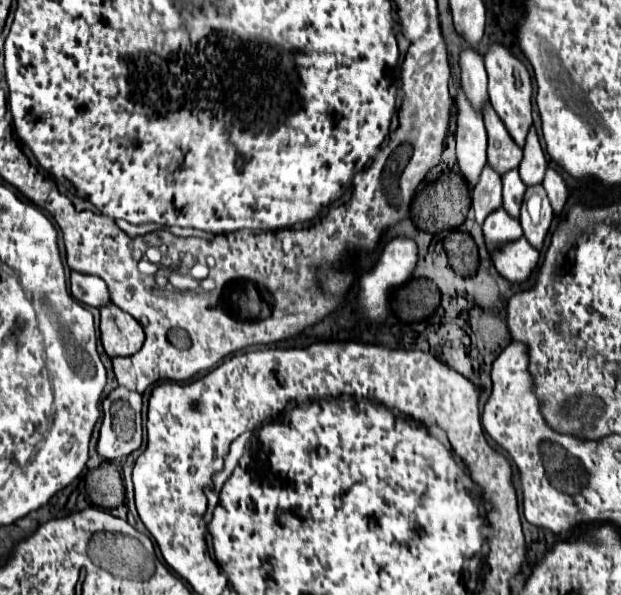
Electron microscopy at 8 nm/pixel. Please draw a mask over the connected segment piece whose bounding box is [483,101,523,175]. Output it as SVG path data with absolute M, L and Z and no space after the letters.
M489 101L483 105L483 117L485 117L487 135L489 135L489 149L487 149L489 165L499 175L519 167L521 157L523 157L521 147L511 139L511 135L507 133L503 121L499 119L499 115L491 109Z

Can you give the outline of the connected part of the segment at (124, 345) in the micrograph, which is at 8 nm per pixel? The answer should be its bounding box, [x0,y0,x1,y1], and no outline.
[99,303,145,357]

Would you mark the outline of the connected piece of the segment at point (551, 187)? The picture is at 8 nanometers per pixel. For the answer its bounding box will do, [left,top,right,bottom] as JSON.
[543,169,567,213]

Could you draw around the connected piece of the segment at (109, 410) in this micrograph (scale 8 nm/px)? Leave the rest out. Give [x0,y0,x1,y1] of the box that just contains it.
[97,387,143,461]

